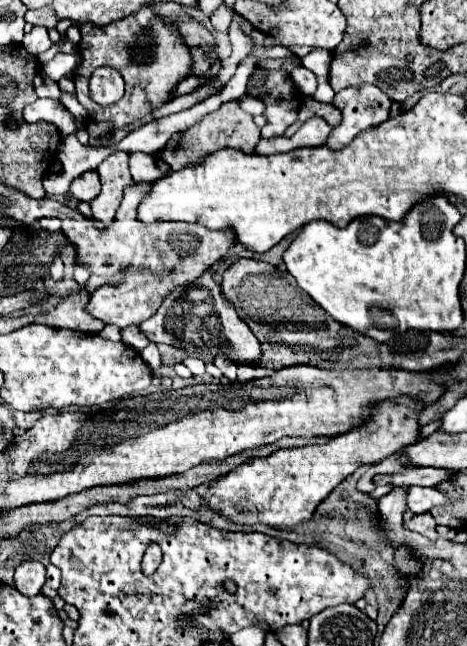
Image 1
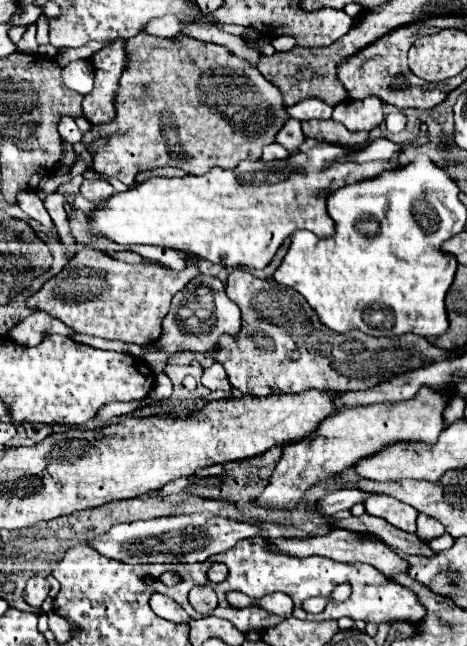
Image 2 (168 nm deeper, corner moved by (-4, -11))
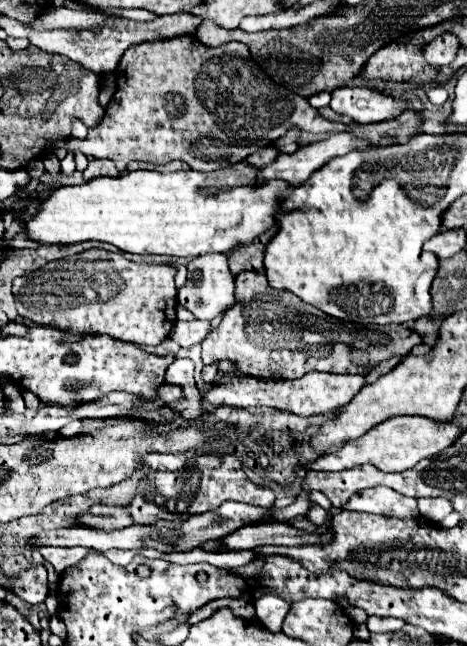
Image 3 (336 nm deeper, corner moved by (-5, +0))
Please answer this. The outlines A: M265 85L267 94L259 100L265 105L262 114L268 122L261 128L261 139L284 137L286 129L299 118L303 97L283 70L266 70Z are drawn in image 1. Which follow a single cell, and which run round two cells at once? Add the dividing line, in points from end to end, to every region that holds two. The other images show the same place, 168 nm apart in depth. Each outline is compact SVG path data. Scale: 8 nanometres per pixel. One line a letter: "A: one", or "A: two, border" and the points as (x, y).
A: one

